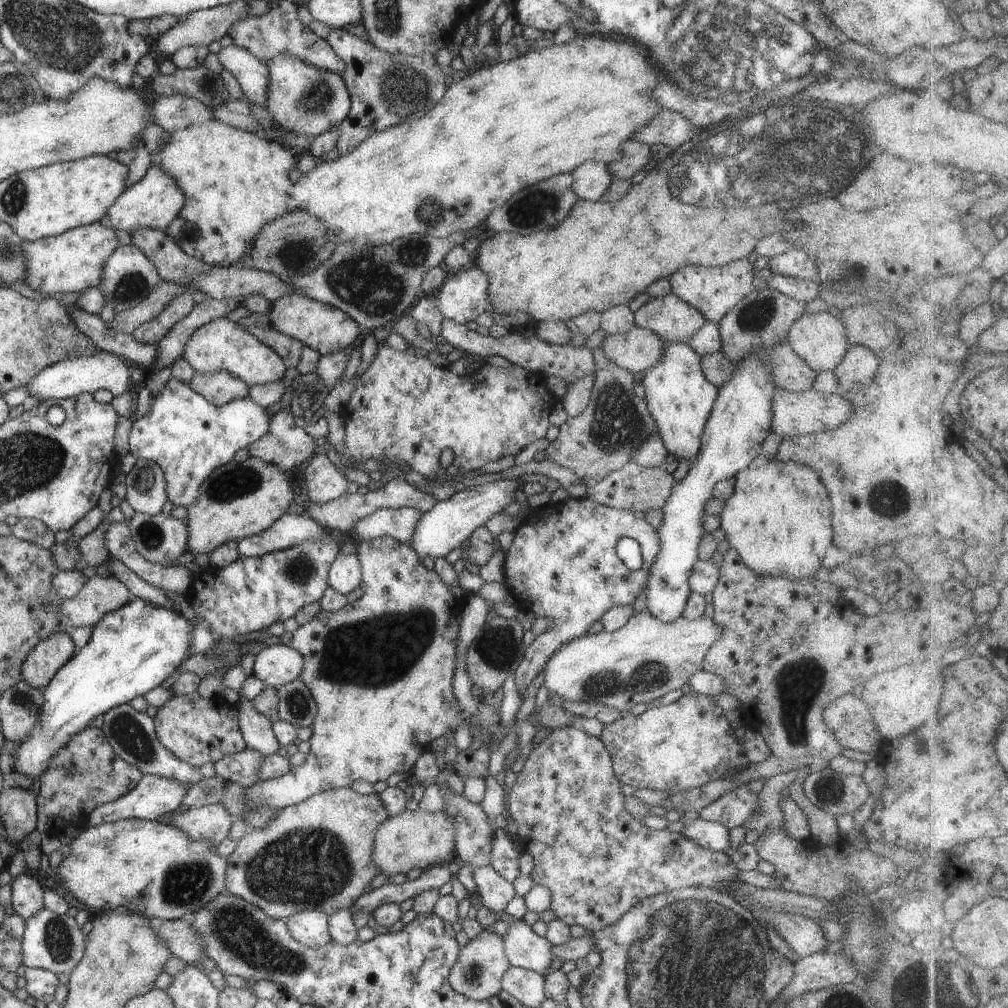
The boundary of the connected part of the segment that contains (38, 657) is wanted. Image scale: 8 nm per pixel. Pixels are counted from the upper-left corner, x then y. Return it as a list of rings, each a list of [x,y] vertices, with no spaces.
[[[60,630],[50,634],[46,640],[40,640],[30,652],[23,665],[22,679],[30,686],[46,688],[56,676],[56,672],[76,653],[76,647],[68,630]]]

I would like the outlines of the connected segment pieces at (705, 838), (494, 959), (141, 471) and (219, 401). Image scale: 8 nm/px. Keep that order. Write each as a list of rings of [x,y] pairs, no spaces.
[[[697,818],[691,824],[684,826],[682,836],[687,836],[699,847],[708,850],[727,852],[730,847],[730,832],[723,824]]]
[[[485,929],[480,932],[480,936],[472,938],[461,947],[458,960],[449,973],[449,983],[458,994],[475,1001],[483,1001],[500,992],[502,976],[510,966],[505,953],[504,938],[496,932]]]
[[[138,459],[126,478],[126,499],[136,513],[157,515],[168,495],[162,468],[148,460]]]
[[[196,370],[189,385],[194,392],[217,407],[248,397],[249,386],[238,376],[226,371],[204,373]]]

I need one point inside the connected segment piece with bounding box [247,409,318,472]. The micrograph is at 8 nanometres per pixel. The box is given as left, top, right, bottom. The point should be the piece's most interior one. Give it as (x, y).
(286, 444)

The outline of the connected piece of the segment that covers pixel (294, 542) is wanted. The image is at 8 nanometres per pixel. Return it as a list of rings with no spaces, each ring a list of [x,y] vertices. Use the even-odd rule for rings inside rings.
[[[283,514],[266,530],[244,538],[237,543],[239,556],[260,557],[302,544],[302,540],[324,540],[330,532],[305,515]]]

